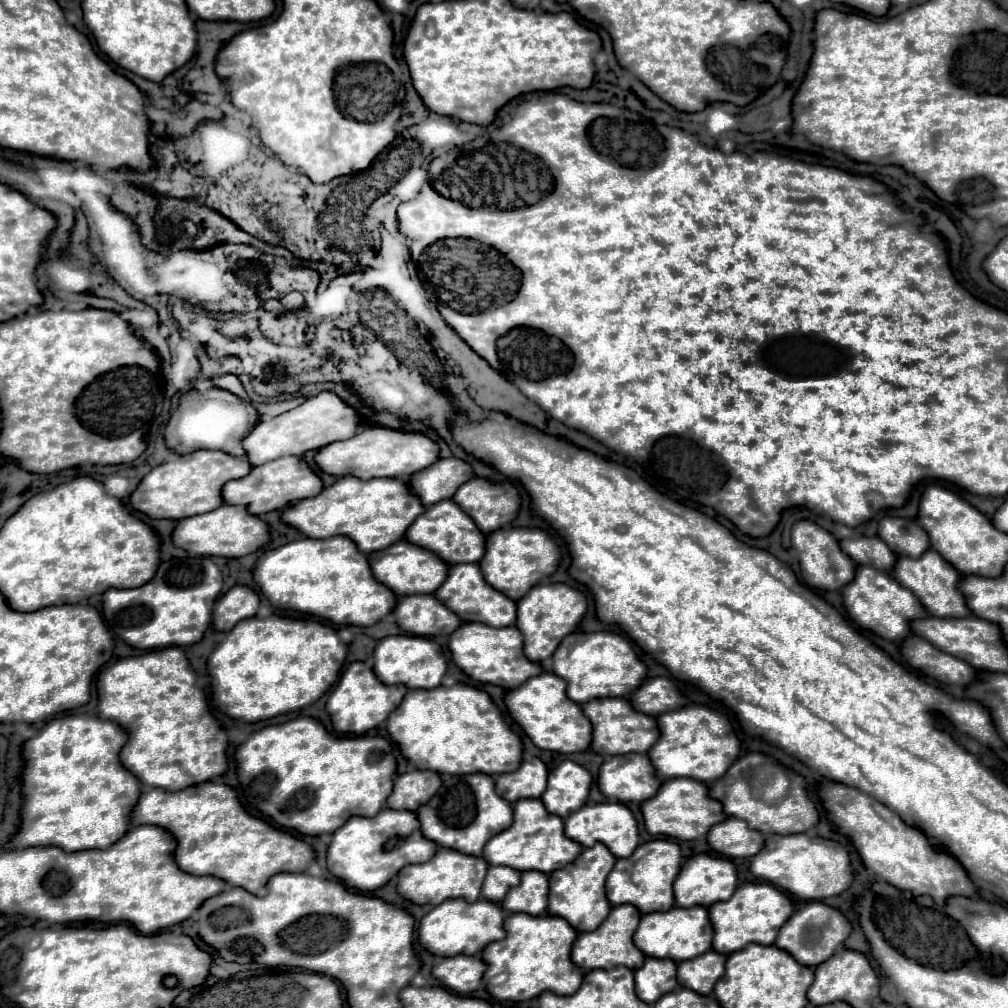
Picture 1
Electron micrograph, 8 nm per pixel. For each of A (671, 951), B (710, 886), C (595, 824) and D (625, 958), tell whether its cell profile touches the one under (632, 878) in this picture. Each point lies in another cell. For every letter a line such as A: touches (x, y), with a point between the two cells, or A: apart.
A: touches (659, 911)
B: touches (674, 881)
C: touches (631, 854)
D: touches (629, 904)

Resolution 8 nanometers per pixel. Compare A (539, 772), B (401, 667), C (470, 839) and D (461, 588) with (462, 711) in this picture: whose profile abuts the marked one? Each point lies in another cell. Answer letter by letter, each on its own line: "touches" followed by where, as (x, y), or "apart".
A: touches (510, 771)
B: touches (424, 688)
C: touches (468, 774)
D: apart

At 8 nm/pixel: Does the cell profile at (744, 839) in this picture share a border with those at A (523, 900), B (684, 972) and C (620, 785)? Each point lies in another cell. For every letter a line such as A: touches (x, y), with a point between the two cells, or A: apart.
A: apart
B: apart
C: apart

